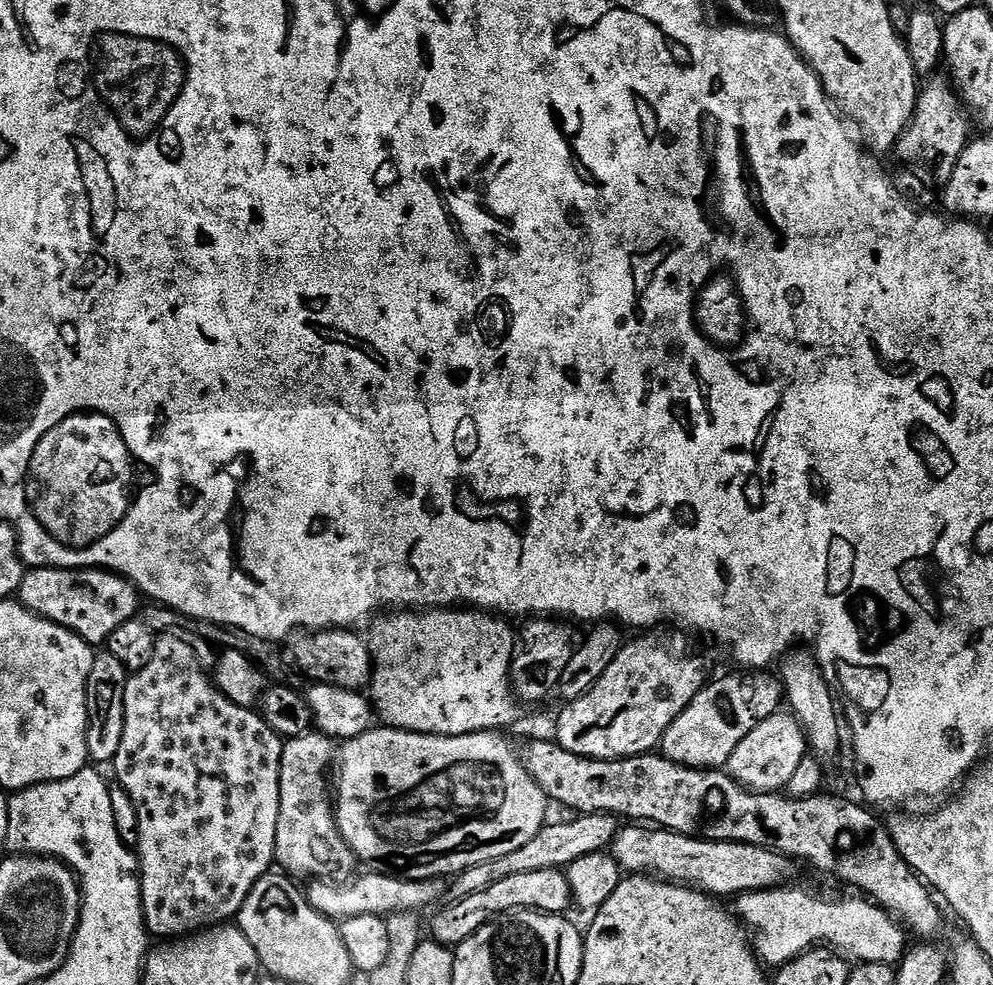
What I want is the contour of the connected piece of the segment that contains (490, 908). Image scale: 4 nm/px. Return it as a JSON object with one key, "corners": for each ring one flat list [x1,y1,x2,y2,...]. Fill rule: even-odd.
{"corners":[[546,868,534,870,530,874,514,874,510,878,502,878,497,884,488,885,473,896,464,897,456,903,449,903,433,918,430,936,439,944,458,946,466,942,466,938,473,936,483,924,489,923,490,917,500,918,517,910,564,914,567,913,568,904,572,903,572,887,568,884,567,875,561,869]]}

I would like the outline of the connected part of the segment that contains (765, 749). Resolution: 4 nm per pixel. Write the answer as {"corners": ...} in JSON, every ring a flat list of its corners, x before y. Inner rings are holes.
{"corners":[[781,710,775,716,758,722,758,726,754,726,754,730,750,730,750,734,738,742,734,754,730,754,726,771,738,783,754,792,780,792,787,789,794,770,809,752,803,725,795,715]]}

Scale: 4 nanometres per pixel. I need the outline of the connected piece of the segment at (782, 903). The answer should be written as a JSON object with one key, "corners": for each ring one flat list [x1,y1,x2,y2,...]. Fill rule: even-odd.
{"corners":[[792,887,746,892,735,901,739,919,756,931,754,951,765,965,790,964,797,956,823,944,856,962,878,962,896,966,903,960,906,951,905,929,883,908,864,898,827,900,826,897,815,896,804,888]]}

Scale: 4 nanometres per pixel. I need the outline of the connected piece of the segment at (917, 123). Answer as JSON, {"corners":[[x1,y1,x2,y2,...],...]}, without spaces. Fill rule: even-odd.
{"corners":[[932,78,919,89,916,109,904,133,895,145,902,163,908,167,912,180,920,188,932,192,943,190,950,182,951,174,970,141,968,116,965,105,955,87,947,79],[964,110,966,113,964,113]]}

